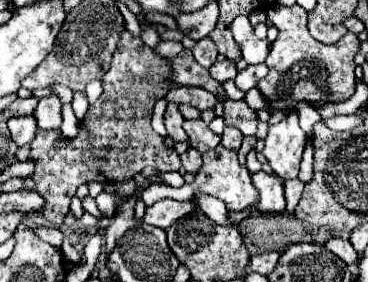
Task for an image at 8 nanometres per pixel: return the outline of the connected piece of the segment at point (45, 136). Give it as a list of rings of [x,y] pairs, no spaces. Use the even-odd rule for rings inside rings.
[[[122,28],[118,48],[112,56],[112,66],[104,76],[104,94],[88,108],[84,120],[80,120],[78,134],[74,138],[64,138],[60,130],[38,130],[36,138],[32,140],[28,158],[36,162],[32,174],[34,192],[44,198],[44,208],[40,214],[48,218],[52,226],[62,226],[62,220],[70,210],[70,202],[80,184],[118,184],[142,172],[146,166],[154,166],[162,172],[178,172],[182,168],[178,154],[166,148],[164,138],[150,126],[154,102],[168,94],[170,84],[198,86],[212,92],[218,100],[224,100],[222,120],[226,126],[238,128],[244,136],[256,134],[258,122],[254,118],[254,110],[250,110],[244,102],[230,100],[224,92],[224,86],[212,80],[210,72],[194,60],[190,50],[182,50],[176,60],[164,60],[140,38]]]

